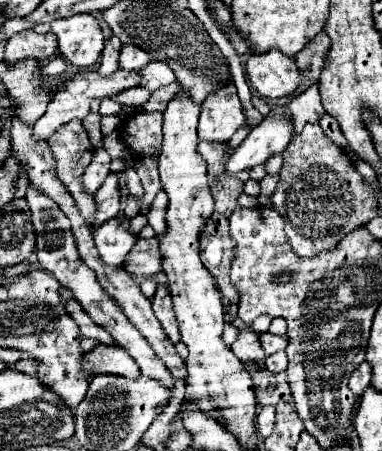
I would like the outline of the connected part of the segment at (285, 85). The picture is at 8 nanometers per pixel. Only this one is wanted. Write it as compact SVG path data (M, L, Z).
M272 49L268 53L250 55L246 63L250 85L262 97L284 97L296 91L300 73L292 57Z

